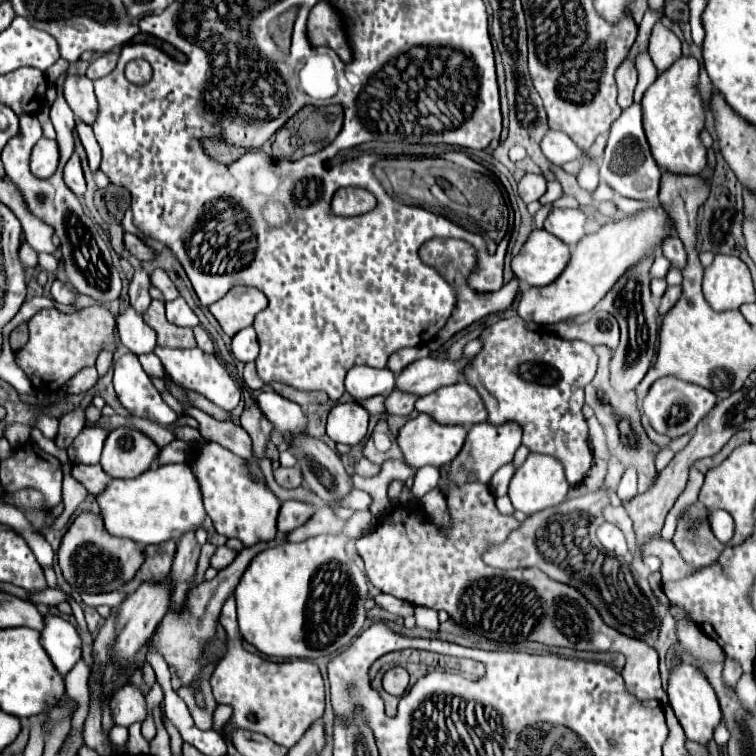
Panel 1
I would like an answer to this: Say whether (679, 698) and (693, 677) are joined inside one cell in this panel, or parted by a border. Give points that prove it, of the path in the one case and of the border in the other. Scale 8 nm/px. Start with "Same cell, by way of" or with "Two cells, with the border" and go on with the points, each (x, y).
Same cell, by way of (674, 692)

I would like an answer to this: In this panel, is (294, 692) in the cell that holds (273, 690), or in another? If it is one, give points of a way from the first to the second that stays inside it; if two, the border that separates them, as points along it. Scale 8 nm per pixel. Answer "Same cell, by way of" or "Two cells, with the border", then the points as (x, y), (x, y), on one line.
Same cell, by way of (277, 686)

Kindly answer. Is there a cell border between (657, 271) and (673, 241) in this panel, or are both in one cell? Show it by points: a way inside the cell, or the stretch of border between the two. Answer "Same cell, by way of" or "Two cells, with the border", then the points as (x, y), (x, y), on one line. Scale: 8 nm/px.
Two cells, with the border (659, 250), (663, 253), (663, 256), (667, 260), (669, 260), (671, 266)

